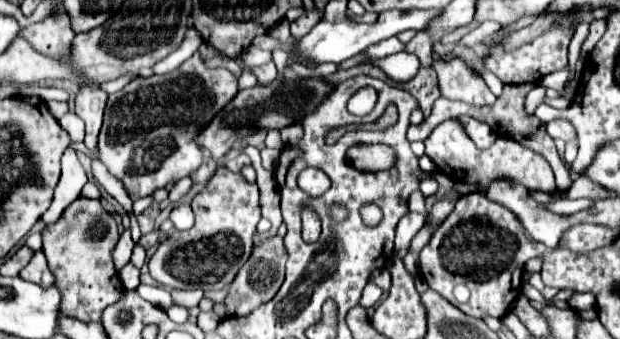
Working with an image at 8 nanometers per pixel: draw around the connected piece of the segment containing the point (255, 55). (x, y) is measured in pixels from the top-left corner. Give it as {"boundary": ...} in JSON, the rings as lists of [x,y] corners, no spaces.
{"boundary":[[[251,46],[249,47],[249,49],[247,49],[247,51],[243,51],[242,59],[247,65],[247,67],[250,68],[257,63],[265,63],[266,61],[272,61],[272,53]]]}

